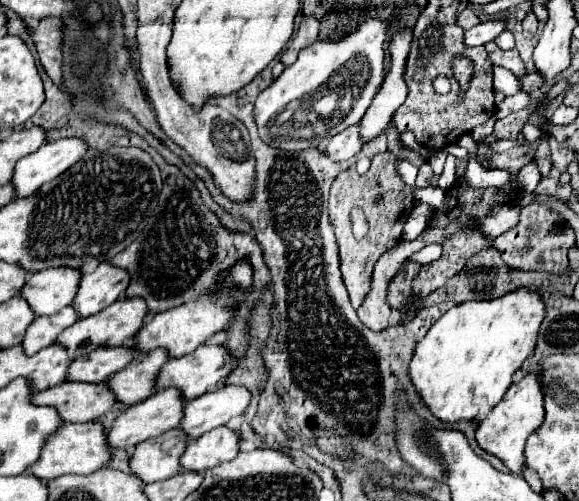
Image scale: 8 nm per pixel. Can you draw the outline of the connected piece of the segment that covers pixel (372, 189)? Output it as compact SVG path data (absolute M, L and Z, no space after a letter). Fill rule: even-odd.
M387 152L375 154L371 160L371 168L365 174L357 174L353 170L341 172L333 186L331 186L331 196L329 196L329 216L331 216L331 226L335 228L335 238L339 246L339 262L341 262L341 276L345 282L345 288L351 298L351 306L357 310L363 300L367 298L371 290L371 272L375 266L375 260L383 256L389 248L401 242L401 232L403 224L407 222L407 216L411 214L415 200L413 200L413 190L401 180L401 174L397 172L397 156ZM375 196L381 196L383 202L375 206ZM351 208L361 208L369 220L369 234L357 242L351 234L351 220L349 212Z

